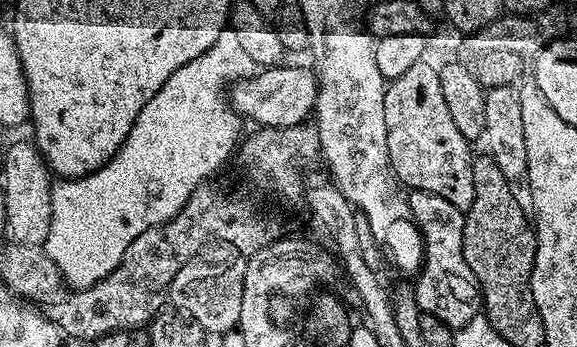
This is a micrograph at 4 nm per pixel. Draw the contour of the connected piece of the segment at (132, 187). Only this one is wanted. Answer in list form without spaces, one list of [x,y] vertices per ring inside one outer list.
[[[225,28],[211,48],[197,56],[197,60],[189,60],[189,64],[177,68],[173,76],[161,84],[161,92],[141,108],[129,136],[105,165],[92,174],[59,180],[52,185],[53,216],[49,220],[45,249],[68,287],[84,290],[109,276],[109,272],[121,264],[121,256],[125,256],[129,244],[133,244],[141,232],[177,216],[192,192],[204,185],[214,170],[221,169],[230,154],[232,157],[236,153],[241,138],[241,118],[232,110],[227,93],[232,84],[252,77],[256,70],[255,62],[249,60],[237,32]]]

